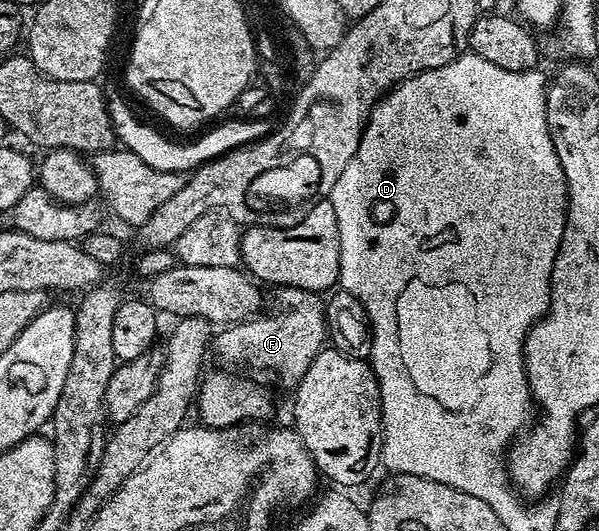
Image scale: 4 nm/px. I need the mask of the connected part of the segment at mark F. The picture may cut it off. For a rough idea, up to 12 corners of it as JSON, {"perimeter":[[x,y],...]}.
{"perimeter":[[279,288],[276,312],[224,327],[223,366],[291,390],[328,339],[325,304]]}

